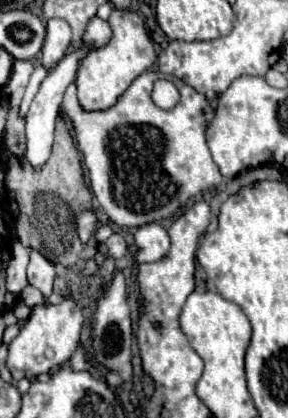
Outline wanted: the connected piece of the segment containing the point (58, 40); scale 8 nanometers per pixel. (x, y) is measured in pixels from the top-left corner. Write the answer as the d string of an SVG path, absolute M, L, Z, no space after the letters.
M49 19L47 37L45 37L45 43L41 49L41 63L51 69L69 51L69 47L71 47L69 25L63 19Z

